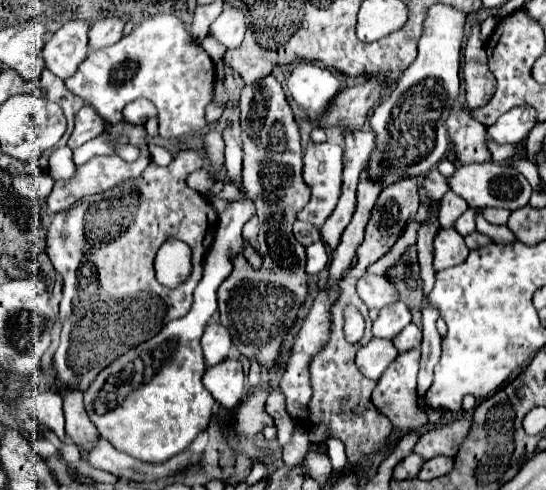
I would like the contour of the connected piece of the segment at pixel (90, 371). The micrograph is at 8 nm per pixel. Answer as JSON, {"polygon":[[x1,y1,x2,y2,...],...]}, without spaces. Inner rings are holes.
{"polygon":[[180,150,176,160,172,160,164,168,150,162,140,178,126,180,124,184,118,184,104,194,82,198,72,208,54,216,46,250,56,272,64,278,64,296,60,302,60,346,54,352,54,370,58,378,58,384,52,388,54,392,62,394,62,388,66,384,74,384,78,392,84,392,94,382,98,372,102,372,102,368,124,356,134,346,156,336,166,322,182,318,190,310,192,292,202,278,202,258,212,246,218,228,218,216,212,204,198,192,186,188,184,182,190,172,202,168,204,164,202,150,198,152,200,156,194,156,194,150],[170,238,186,242,192,248,194,260,190,280,186,280,186,284,180,284,178,288,166,288,158,284,154,276,154,256,162,242]]}

